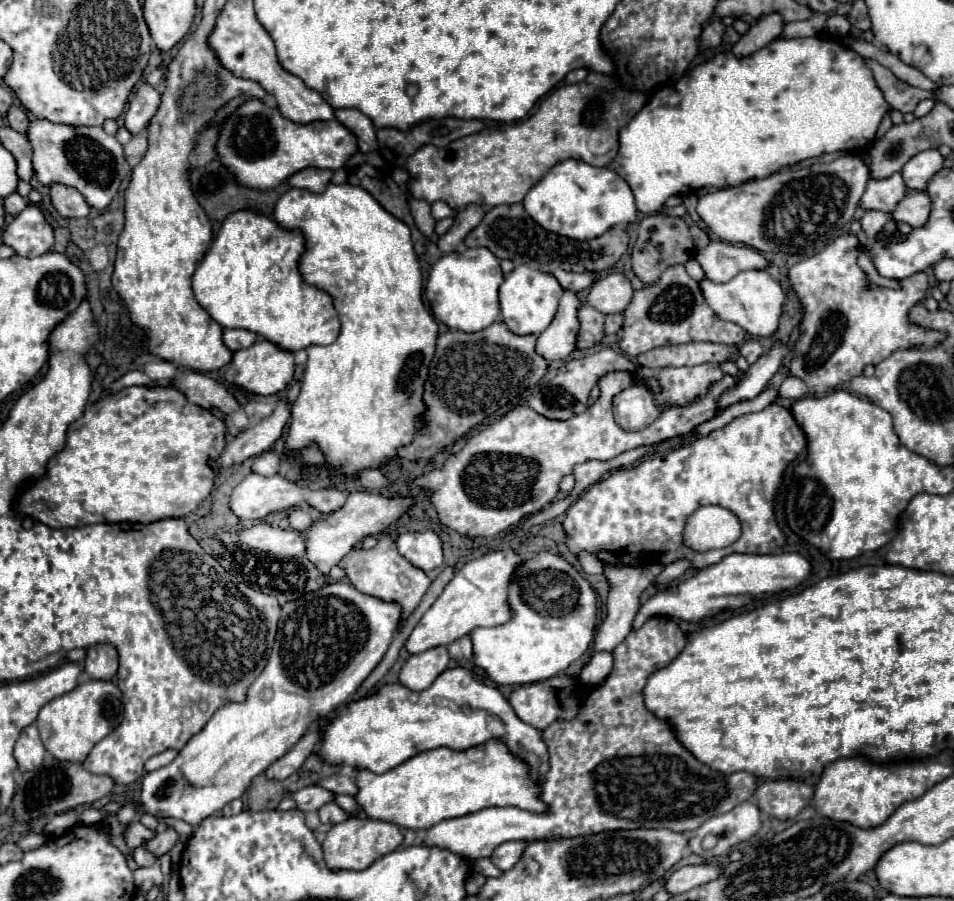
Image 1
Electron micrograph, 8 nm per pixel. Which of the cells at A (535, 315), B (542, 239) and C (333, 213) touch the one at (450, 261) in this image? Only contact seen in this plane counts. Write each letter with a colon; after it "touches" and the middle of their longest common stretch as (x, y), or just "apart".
A: touches (498, 297)
B: touches (484, 247)
C: touches (426, 302)

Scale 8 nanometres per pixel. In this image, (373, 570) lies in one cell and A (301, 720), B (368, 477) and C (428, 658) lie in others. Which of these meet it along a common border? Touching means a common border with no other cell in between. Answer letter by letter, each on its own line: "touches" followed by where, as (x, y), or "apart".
A: touches (376, 597)
B: apart
C: apart

